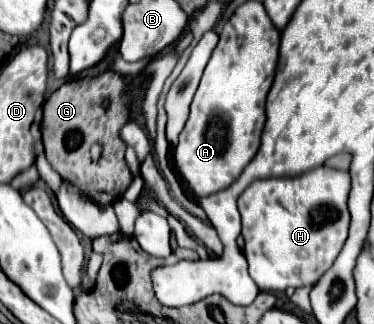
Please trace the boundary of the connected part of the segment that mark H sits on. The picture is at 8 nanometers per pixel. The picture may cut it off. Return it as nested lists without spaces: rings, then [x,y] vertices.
[[[316,167],[298,177],[282,179],[260,179],[248,185],[238,197],[238,211],[242,215],[242,237],[244,255],[250,265],[250,277],[260,287],[260,291],[286,291],[288,287],[314,285],[324,271],[328,271],[338,257],[346,237],[350,213],[346,207],[350,193],[348,171],[336,171],[330,167]]]

